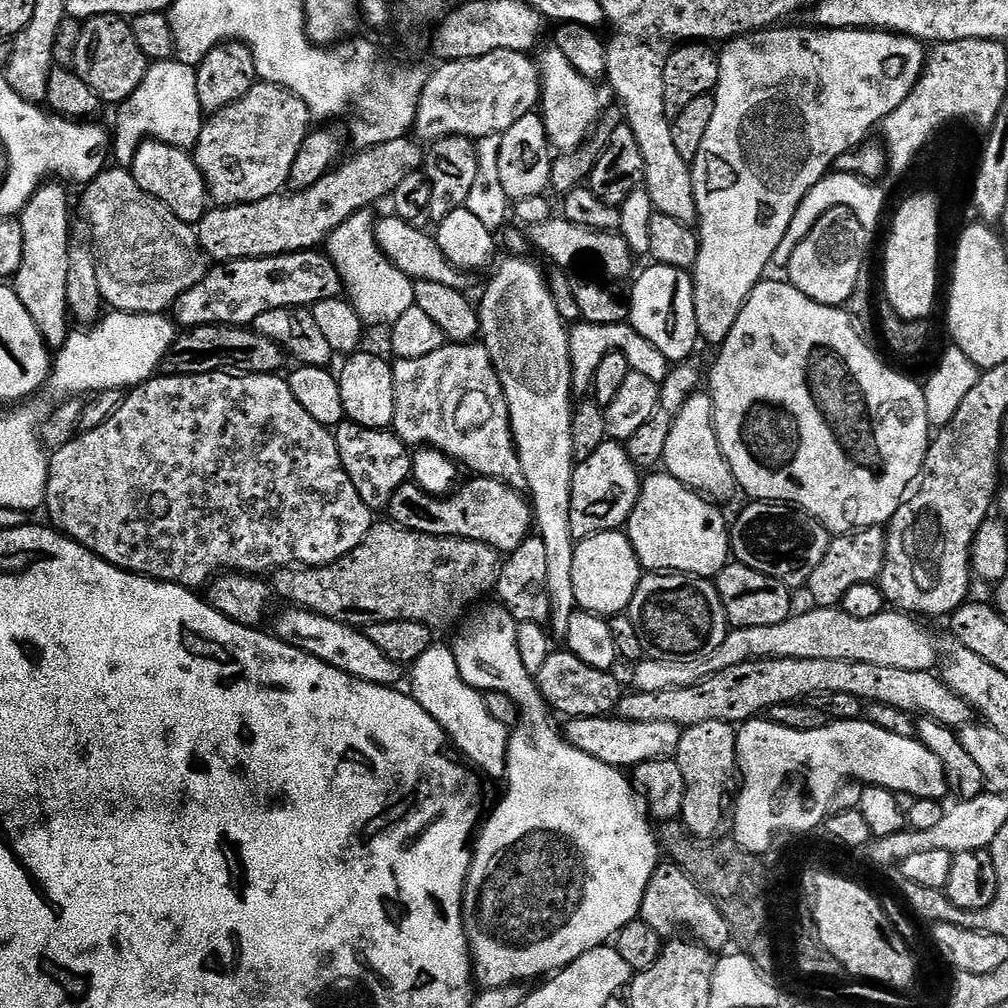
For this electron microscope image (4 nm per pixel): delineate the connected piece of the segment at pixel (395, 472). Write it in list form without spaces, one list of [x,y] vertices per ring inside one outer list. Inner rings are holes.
[[[351,422],[339,424],[334,429],[334,435],[342,466],[346,474],[350,474],[350,482],[354,482],[358,498],[362,498],[362,502],[373,510],[387,509],[390,498],[402,485],[409,483],[412,475],[413,453],[409,445],[401,442],[395,431],[367,428]]]

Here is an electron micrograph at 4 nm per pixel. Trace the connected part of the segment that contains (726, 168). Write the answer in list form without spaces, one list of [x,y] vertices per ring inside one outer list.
[[[773,26],[767,30],[738,36],[723,45],[720,57],[720,81],[716,84],[714,93],[714,118],[706,129],[706,138],[702,138],[702,146],[691,165],[692,185],[696,199],[696,214],[698,217],[698,235],[700,238],[700,253],[694,269],[694,318],[700,331],[703,343],[719,346],[730,334],[734,322],[738,322],[738,314],[742,310],[748,295],[756,289],[757,284],[765,279],[767,268],[770,268],[774,258],[774,250],[782,242],[786,230],[790,226],[790,218],[794,218],[794,210],[798,210],[798,202],[806,198],[810,186],[814,186],[823,176],[833,171],[835,162],[840,156],[859,148],[869,139],[867,137],[881,123],[885,116],[905,102],[911,88],[923,74],[926,48],[921,41],[909,36],[898,36],[894,32],[874,32],[867,28],[830,28],[821,30],[812,28],[784,28],[788,26]]]

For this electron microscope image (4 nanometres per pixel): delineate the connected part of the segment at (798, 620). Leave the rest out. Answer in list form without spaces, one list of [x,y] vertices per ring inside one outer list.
[[[809,607],[809,612],[793,614],[786,622],[778,622],[778,626],[754,626],[753,628],[732,628],[726,634],[722,646],[718,650],[708,652],[705,656],[693,656],[690,660],[675,658],[645,658],[635,665],[632,672],[631,687],[638,692],[657,692],[671,688],[694,686],[707,676],[718,674],[730,666],[738,666],[753,658],[758,660],[773,660],[774,658],[842,658],[850,662],[870,662],[874,666],[894,666],[894,670],[918,670],[930,672],[938,664],[938,648],[932,641],[932,636],[920,624],[915,624],[911,615],[899,610],[886,610],[874,618],[850,618],[844,609]]]

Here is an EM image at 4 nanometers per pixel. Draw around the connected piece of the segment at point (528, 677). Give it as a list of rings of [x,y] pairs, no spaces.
[[[493,602],[489,608],[484,607],[477,607],[459,625],[458,631],[460,633],[457,634],[456,641],[451,641],[450,647],[464,681],[471,688],[501,692],[509,696],[516,703],[518,719],[515,728],[511,729],[508,737],[508,770],[506,773],[508,789],[505,790],[500,805],[493,810],[492,817],[489,820],[487,817],[483,821],[482,827],[475,837],[472,865],[468,871],[468,880],[464,884],[464,933],[468,939],[468,948],[472,952],[474,980],[481,989],[532,982],[535,976],[545,975],[544,977],[547,977],[549,974],[559,972],[567,964],[574,963],[582,954],[595,948],[605,947],[620,933],[622,926],[626,926],[631,920],[639,917],[646,886],[654,874],[656,865],[662,860],[662,849],[658,843],[657,833],[654,828],[651,828],[653,825],[650,823],[649,817],[645,815],[638,803],[638,797],[632,790],[631,779],[621,769],[610,766],[606,762],[598,762],[598,758],[592,758],[590,754],[578,750],[564,739],[558,724],[556,728],[557,717],[545,702],[539,686],[536,685],[535,675],[528,672],[526,666],[522,666],[522,654],[518,654],[516,620],[499,602]]]

